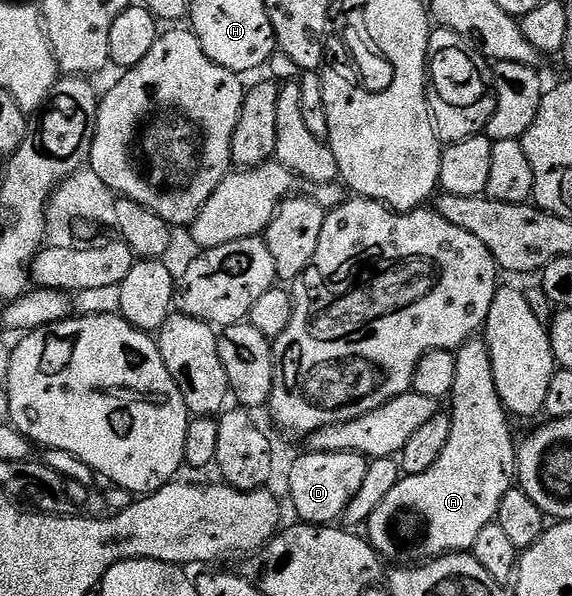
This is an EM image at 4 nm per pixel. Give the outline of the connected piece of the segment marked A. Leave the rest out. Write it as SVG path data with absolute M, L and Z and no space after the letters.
M485 338L469 339L463 347L458 348L456 385L452 385L452 393L448 396L449 403L448 445L444 445L444 453L436 457L436 465L432 465L432 469L424 473L402 475L384 501L376 506L376 511L368 522L370 544L383 560L391 559L391 564L421 565L432 559L439 559L442 555L469 552L474 546L476 536L484 530L484 525L497 520L504 493L508 493L515 486L518 470L516 439L514 443L514 435L510 432L511 420L496 393L496 381L492 377L492 357L488 353Z

